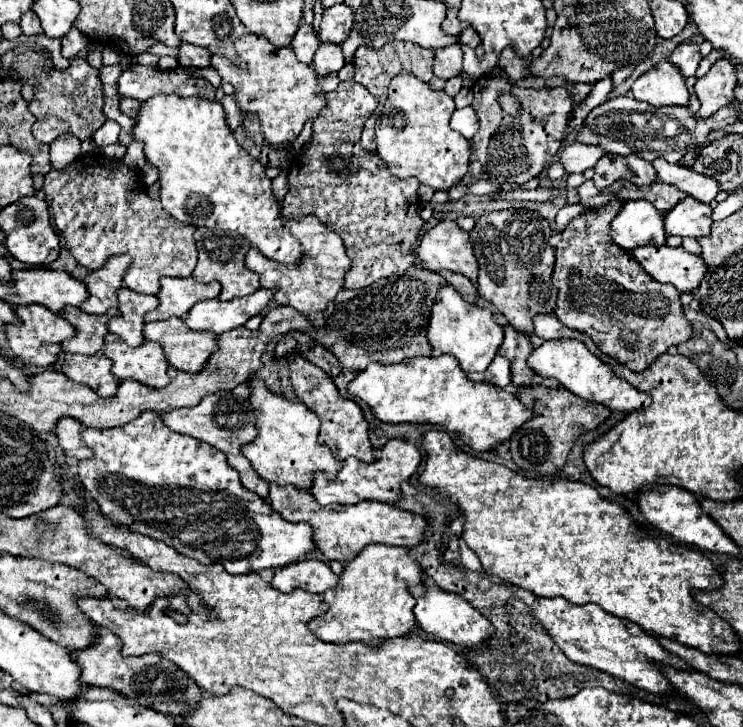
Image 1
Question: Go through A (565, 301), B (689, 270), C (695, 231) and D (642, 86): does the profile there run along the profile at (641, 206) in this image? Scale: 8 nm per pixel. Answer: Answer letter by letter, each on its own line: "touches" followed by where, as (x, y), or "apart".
A: touches (609, 229)
B: touches (648, 245)
C: touches (664, 225)
D: apart

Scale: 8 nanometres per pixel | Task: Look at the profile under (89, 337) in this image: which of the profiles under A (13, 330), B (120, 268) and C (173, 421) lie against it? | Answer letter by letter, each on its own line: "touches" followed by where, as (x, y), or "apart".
A: touches (72, 325)
B: touches (96, 313)
C: apart

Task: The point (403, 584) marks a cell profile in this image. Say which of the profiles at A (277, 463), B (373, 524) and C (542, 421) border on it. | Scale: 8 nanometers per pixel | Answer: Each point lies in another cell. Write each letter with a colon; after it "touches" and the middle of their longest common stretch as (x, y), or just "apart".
A: apart
B: touches (378, 543)
C: apart

